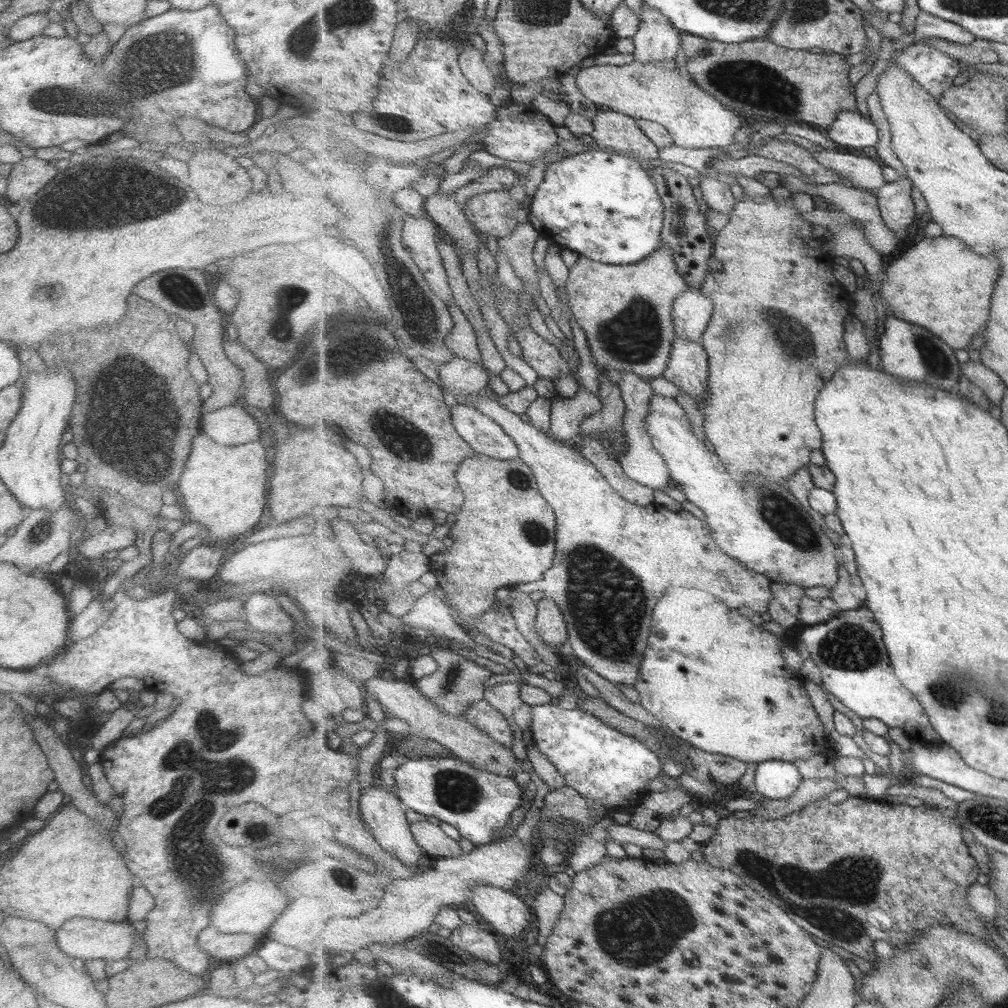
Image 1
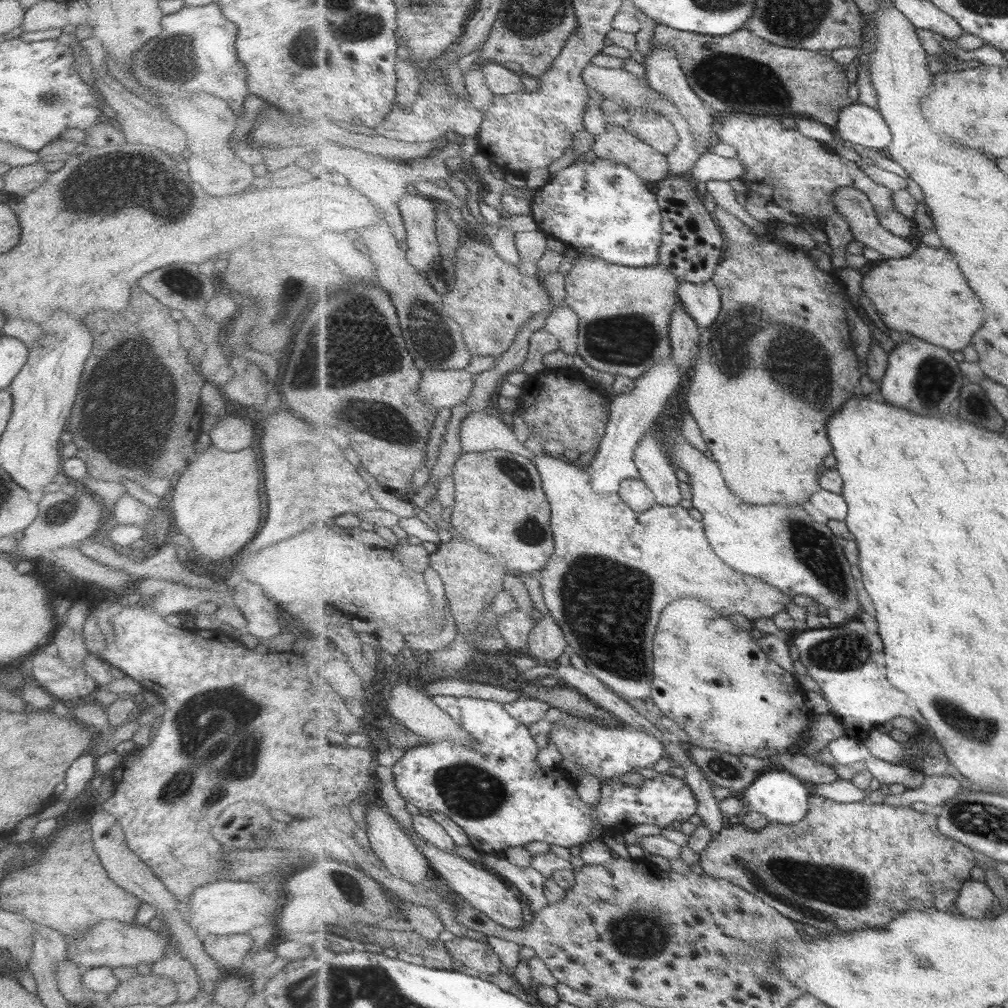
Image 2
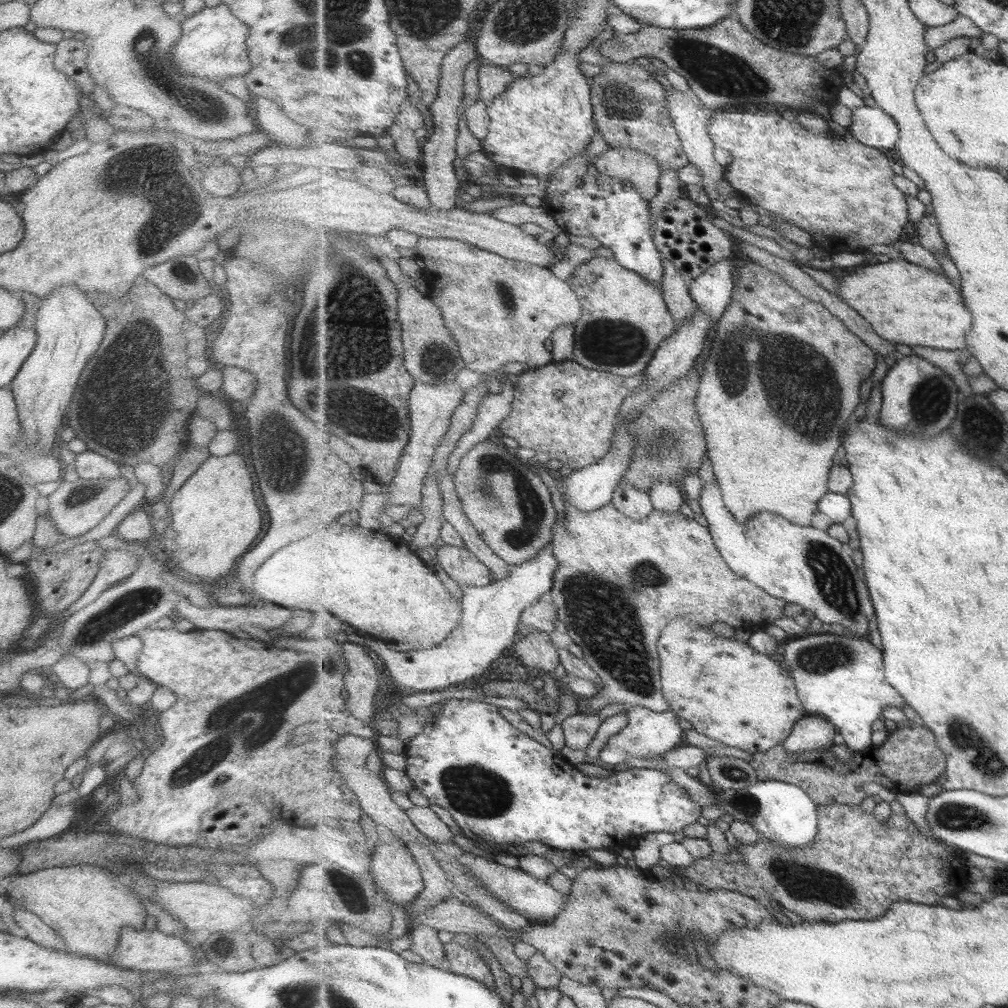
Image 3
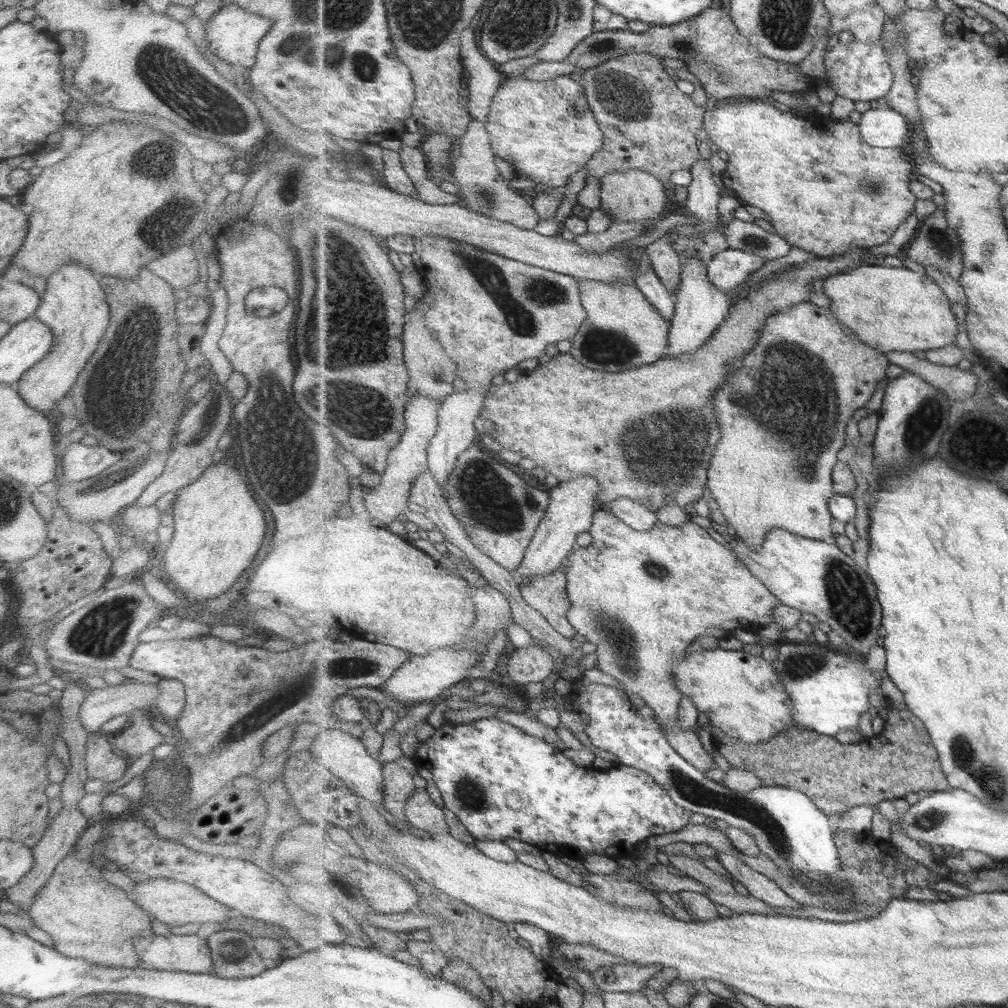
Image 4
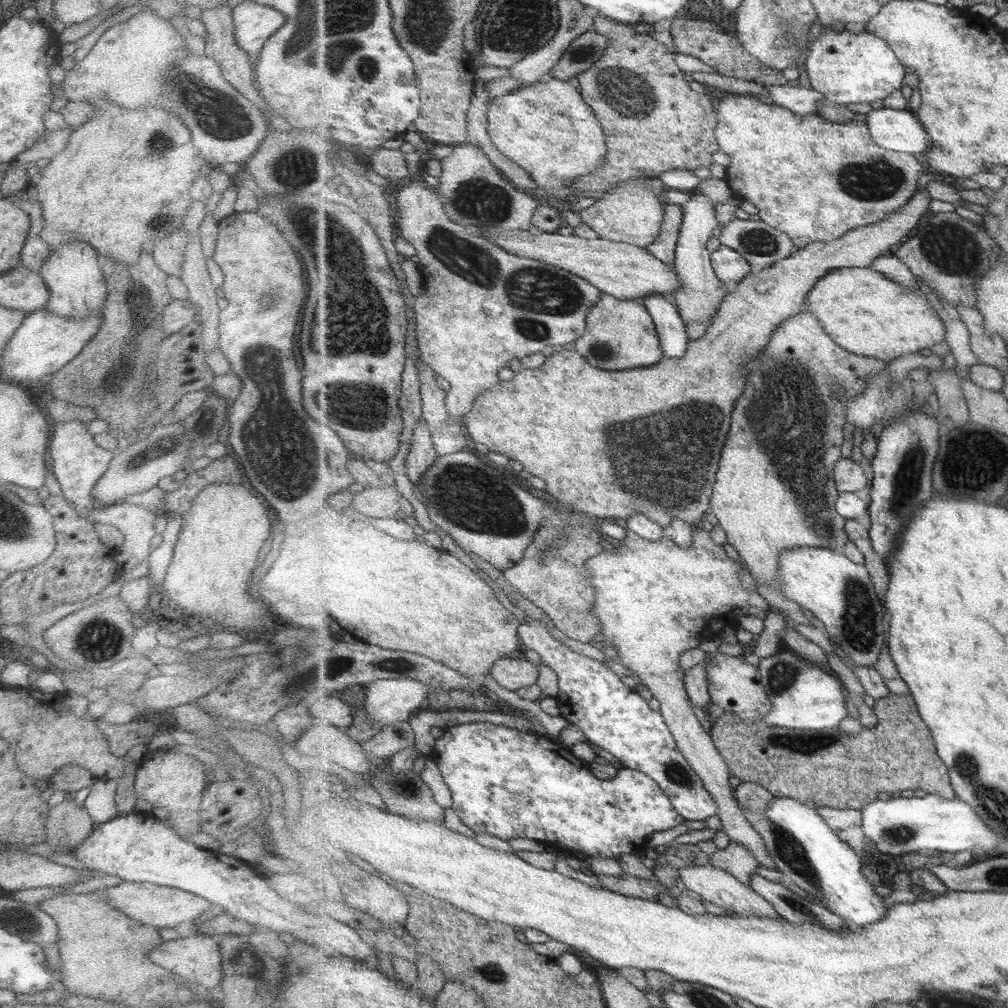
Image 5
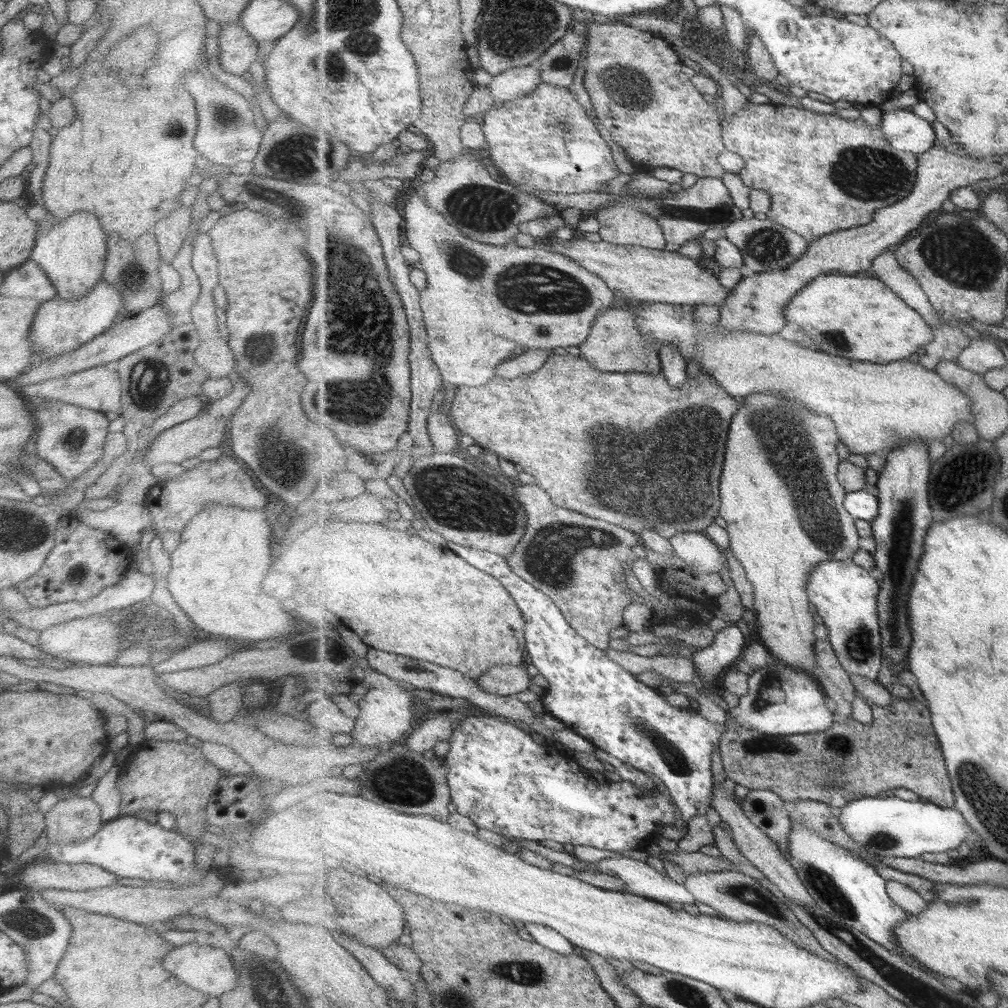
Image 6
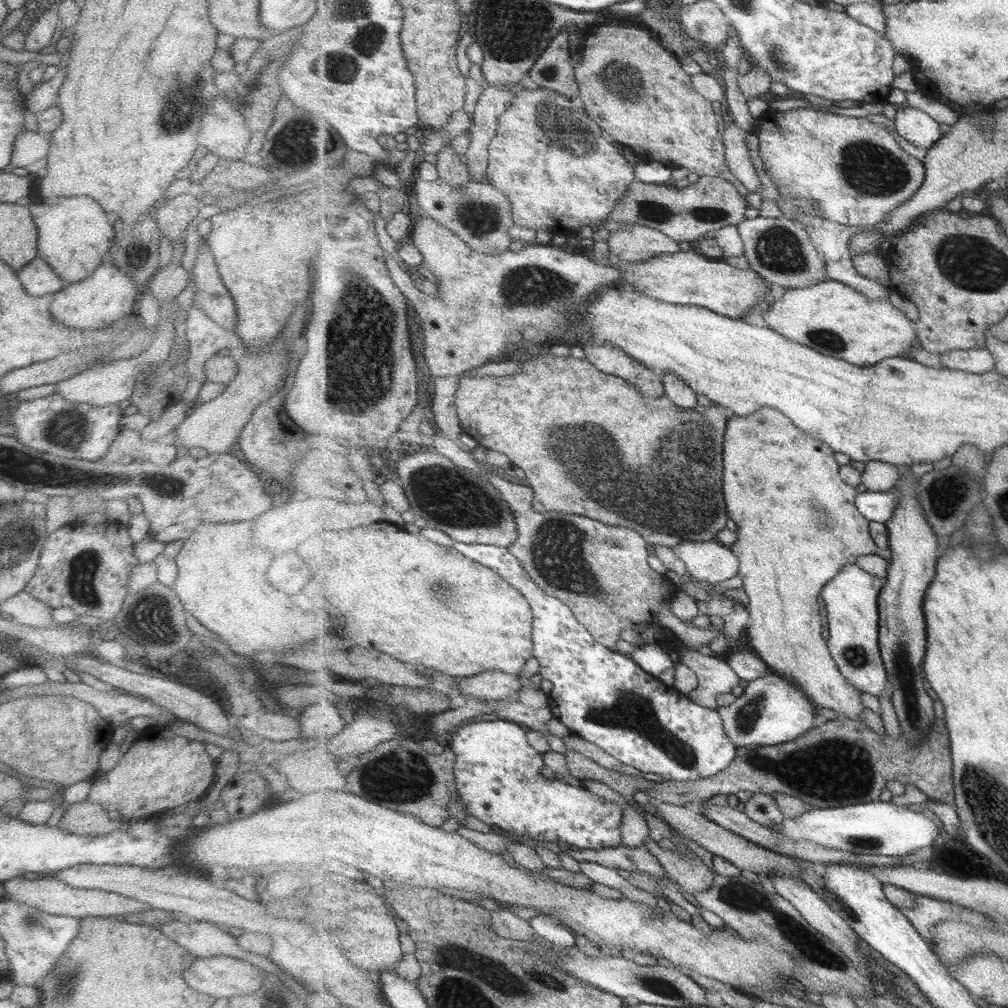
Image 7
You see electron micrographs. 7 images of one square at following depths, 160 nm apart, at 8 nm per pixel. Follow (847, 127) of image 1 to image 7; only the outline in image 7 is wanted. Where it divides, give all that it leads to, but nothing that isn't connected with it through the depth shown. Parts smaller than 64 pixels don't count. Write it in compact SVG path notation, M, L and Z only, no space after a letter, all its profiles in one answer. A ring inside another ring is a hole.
M903 104L902 107L893 120L895 131L911 144L922 149L930 149L943 134L939 122L933 120L929 114L909 107L908 104Z

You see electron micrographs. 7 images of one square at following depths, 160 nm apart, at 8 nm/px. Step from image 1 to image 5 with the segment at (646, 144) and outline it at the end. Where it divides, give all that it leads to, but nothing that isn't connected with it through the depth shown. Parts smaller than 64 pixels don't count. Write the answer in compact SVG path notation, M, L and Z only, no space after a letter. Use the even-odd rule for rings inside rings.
M625 181L612 192L604 194L587 209L577 212L582 223L589 226L599 237L646 248L660 235L665 221L665 206L656 192L641 181Z

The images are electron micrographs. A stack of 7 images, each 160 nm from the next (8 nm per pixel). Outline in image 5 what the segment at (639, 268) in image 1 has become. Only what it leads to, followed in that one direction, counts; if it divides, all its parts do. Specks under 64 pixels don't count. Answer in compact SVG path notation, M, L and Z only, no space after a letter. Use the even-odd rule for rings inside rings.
M604 293L589 309L588 329L575 342L579 351L595 368L608 371L625 371L652 367L666 356L661 346L656 321L640 300L621 300Z

